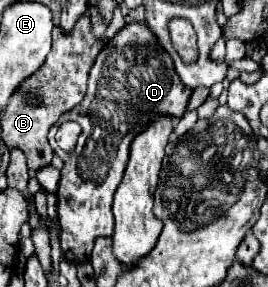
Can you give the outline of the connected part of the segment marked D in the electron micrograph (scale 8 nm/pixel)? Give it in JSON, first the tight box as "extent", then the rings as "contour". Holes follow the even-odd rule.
{"extent":[49,22,193,258],"contour":[[[145,22],[125,24],[105,42],[89,72],[89,88],[83,102],[65,112],[49,130],[49,144],[63,160],[57,188],[57,218],[65,258],[89,258],[95,238],[113,234],[111,202],[123,178],[133,138],[159,116],[181,118],[191,94],[193,90],[181,82],[171,56],[159,46]],[[67,120],[75,120],[83,128],[73,152],[63,152],[55,142],[57,126]]]}

